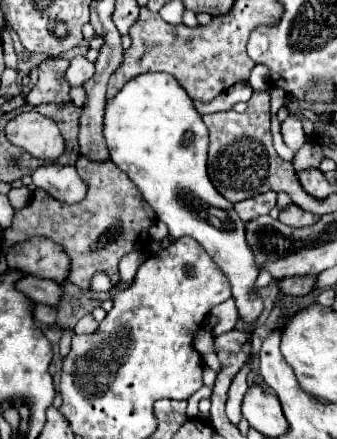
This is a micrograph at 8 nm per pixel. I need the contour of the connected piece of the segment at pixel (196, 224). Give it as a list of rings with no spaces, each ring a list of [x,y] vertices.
[[[144,74],[134,80],[130,80],[108,104],[104,114],[104,140],[110,150],[112,162],[124,170],[130,180],[140,188],[144,200],[152,206],[156,212],[156,218],[162,220],[168,230],[170,238],[182,238],[190,236],[194,238],[206,254],[214,260],[216,268],[228,278],[232,298],[238,308],[238,316],[242,322],[252,326],[260,314],[262,314],[262,298],[258,296],[254,282],[260,274],[260,268],[256,264],[254,252],[246,242],[246,226],[240,220],[240,216],[234,210],[234,204],[224,200],[220,196],[206,174],[206,152],[208,152],[208,128],[202,122],[200,114],[196,112],[192,98],[186,96],[184,88],[176,82],[174,76],[168,74]]]

